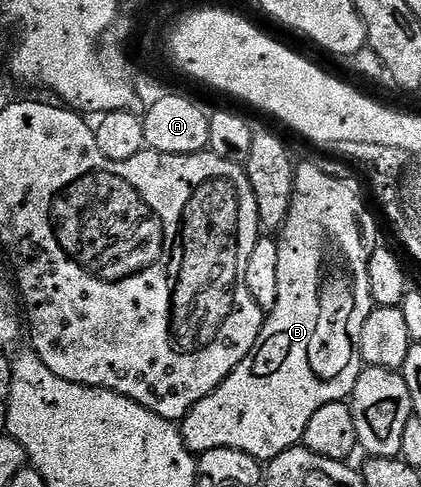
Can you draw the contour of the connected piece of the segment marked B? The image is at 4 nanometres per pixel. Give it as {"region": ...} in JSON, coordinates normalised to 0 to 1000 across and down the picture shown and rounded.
{"region":[[[708,337],[696,357],[691,425],[682,433],[675,462],[663,472],[656,499],[663,511],[663,614],[653,614],[653,630],[629,653],[629,667],[620,674],[608,713],[584,729],[577,745],[568,745],[568,754],[558,754],[558,762],[549,762],[549,770],[539,770],[539,778],[530,778],[530,786],[520,786],[520,795],[511,795],[511,803],[501,803],[501,811],[473,819],[473,828],[463,828],[463,836],[454,836],[442,856],[425,869],[439,916],[461,934],[475,934],[520,918],[549,918],[558,926],[577,926],[596,934],[622,951],[644,949],[672,926],[713,916],[722,908],[729,869],[739,869],[739,852],[748,852],[758,836],[777,836],[777,828],[836,817],[838,797],[862,756],[853,721],[853,688],[862,688],[862,663],[872,663],[872,647],[881,647],[881,639],[891,632],[881,614],[881,573],[872,573],[872,540],[881,540],[886,513],[900,503],[895,454],[886,448],[884,433],[867,423],[855,392],[834,374],[808,372],[805,366],[770,355],[753,339]]]}

